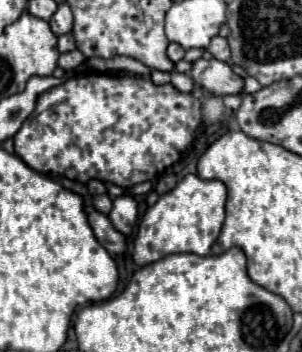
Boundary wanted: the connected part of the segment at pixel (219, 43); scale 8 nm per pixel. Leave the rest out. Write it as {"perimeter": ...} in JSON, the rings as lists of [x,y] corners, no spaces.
{"perimeter":[[[214,36],[214,40],[212,40],[210,46],[208,46],[208,52],[210,52],[216,60],[230,62],[230,46],[228,46],[228,40],[222,38],[222,36]]]}

